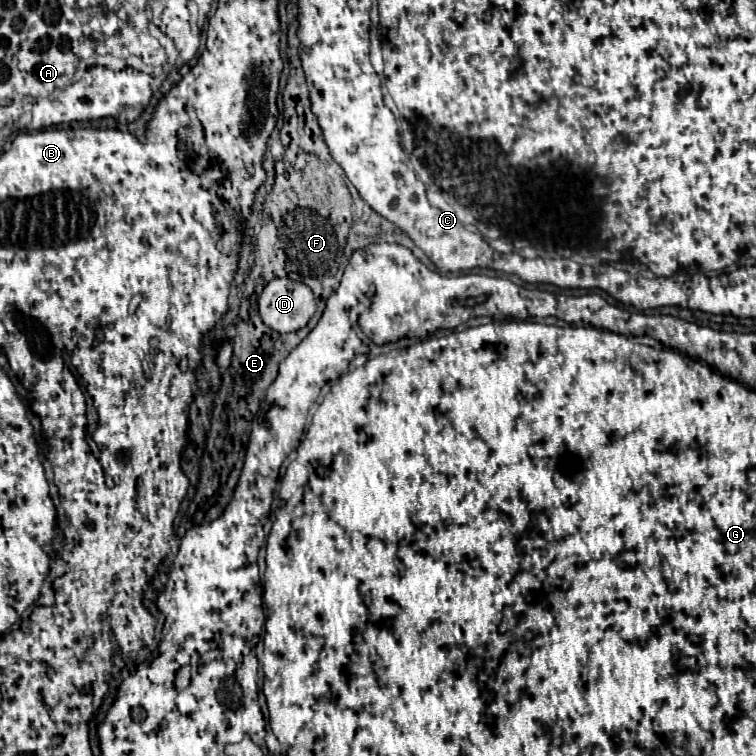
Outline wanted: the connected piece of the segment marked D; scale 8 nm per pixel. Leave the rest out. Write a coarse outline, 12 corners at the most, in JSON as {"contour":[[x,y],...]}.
{"contour":[[274,278],[258,298],[262,322],[298,332],[316,296],[290,278]]}

